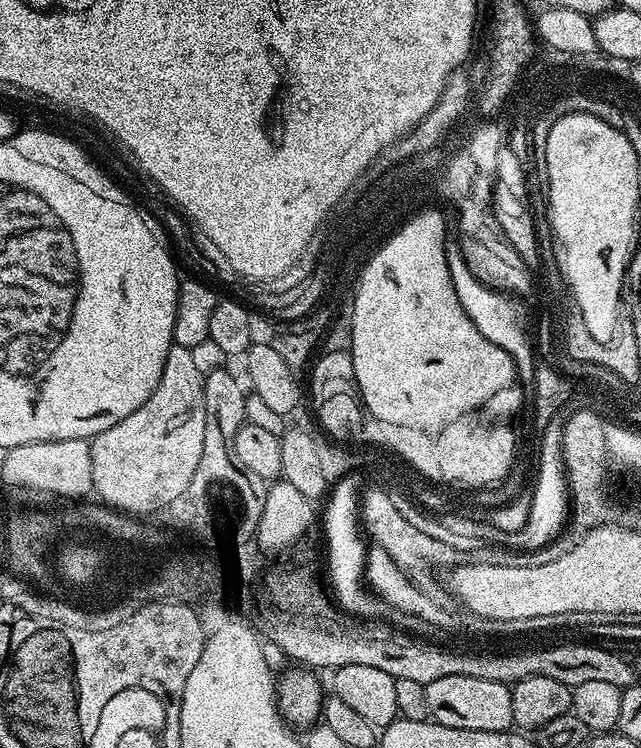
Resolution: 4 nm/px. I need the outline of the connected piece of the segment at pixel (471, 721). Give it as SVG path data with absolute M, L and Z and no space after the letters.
M454 674L453 677L438 678L437 681L424 685L424 689L429 717L442 726L487 732L506 732L513 727L510 710L512 689L507 684Z

